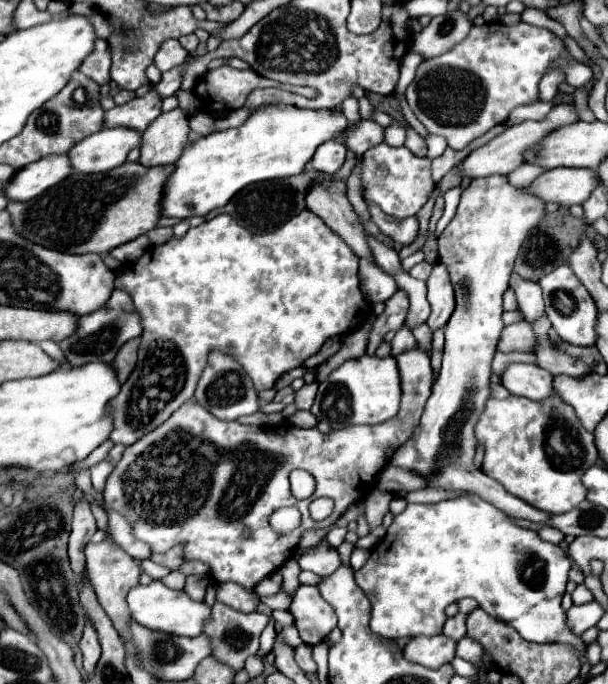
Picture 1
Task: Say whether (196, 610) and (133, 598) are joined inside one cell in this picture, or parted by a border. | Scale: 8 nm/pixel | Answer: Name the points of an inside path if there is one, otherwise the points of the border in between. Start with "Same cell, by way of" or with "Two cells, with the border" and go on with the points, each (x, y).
Same cell, by way of (165, 608)

